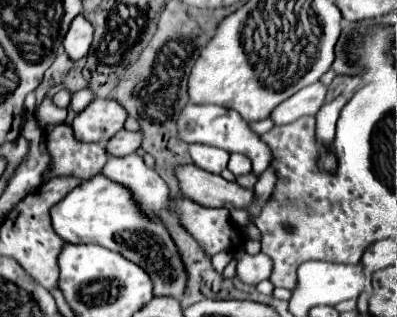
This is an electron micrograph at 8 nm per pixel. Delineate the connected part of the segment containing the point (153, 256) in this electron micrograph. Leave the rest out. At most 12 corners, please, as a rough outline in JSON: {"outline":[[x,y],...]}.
{"outline":[[104,175],[50,209],[66,243],[140,265],[180,299],[186,271],[166,227]]}

